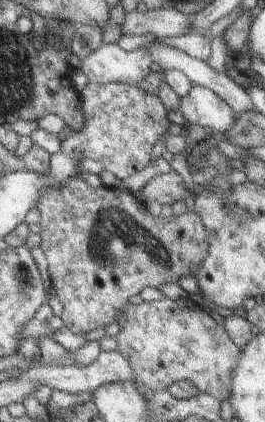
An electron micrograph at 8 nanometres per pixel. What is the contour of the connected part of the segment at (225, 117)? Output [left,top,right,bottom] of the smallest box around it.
[179,85,236,133]

